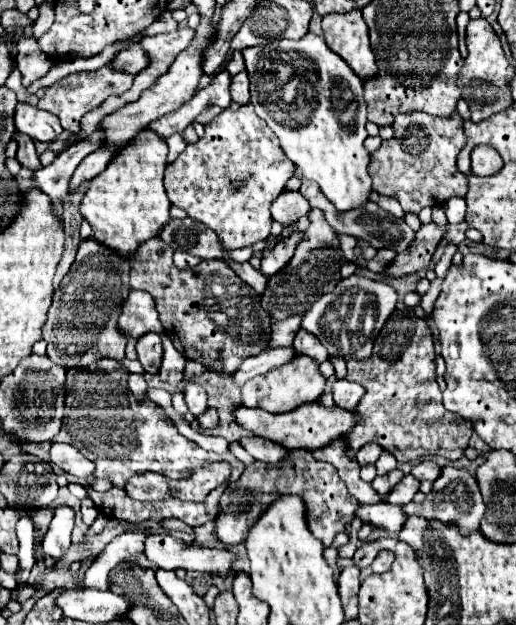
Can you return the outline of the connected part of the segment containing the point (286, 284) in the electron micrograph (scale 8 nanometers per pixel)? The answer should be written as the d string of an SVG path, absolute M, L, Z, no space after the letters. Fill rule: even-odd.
M317 208L311 210L309 218L311 218L311 226L305 230L305 236L299 242L299 246L295 250L295 256L289 260L285 270L271 276L269 280L265 278L265 274L255 270L249 262L238 263L227 260L232 270L235 270L235 274L243 282L247 282L257 294L261 294L265 290L261 294L261 306L269 312L271 320L285 320L293 314L305 314L313 306L313 302L317 302L323 294L333 292L333 288L341 280L339 270L341 270L341 264L343 264L343 254L341 254L335 230L327 224L327 220L323 218L323 212L317 210ZM315 258L319 258L319 260L315 260ZM265 284L267 284L267 288L265 288ZM313 286L323 286L323 290L313 290Z

